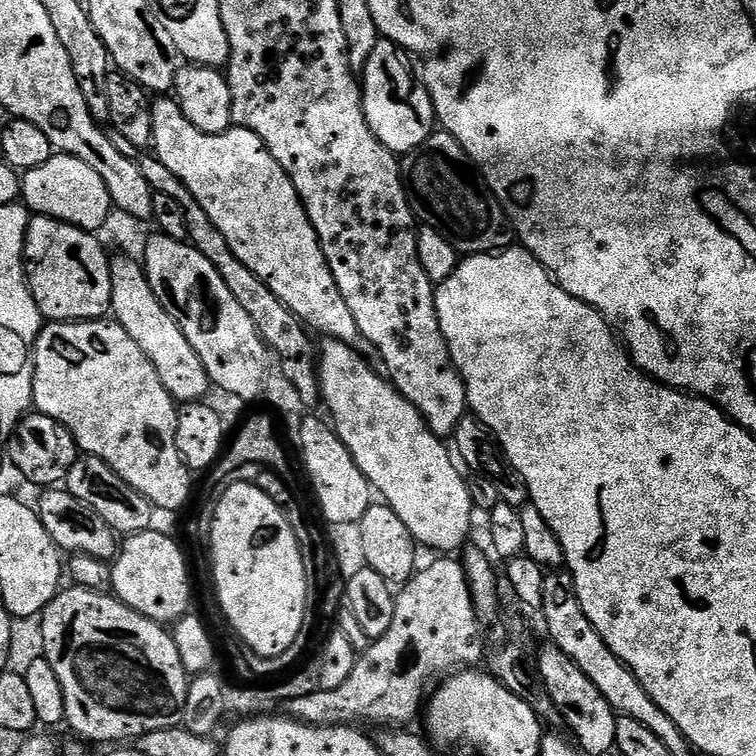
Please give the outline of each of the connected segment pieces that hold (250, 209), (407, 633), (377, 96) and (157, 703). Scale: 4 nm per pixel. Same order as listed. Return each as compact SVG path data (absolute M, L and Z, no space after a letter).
M168 94L153 99L152 113L154 155L175 177L181 179L198 200L198 205L202 206L222 237L226 238L238 261L252 270L305 325L325 332L325 337L350 345L365 358L375 357L376 347L364 337L362 330L358 330L358 322L354 322L354 314L350 314L350 306L346 306L346 298L342 298L342 290L338 290L338 282L334 282L334 274L322 254L320 239L306 214L304 203L294 190L286 170L282 170L262 138L258 138L254 130L239 126L233 126L222 134L206 134L198 130L198 126L194 126L186 114L182 114L182 106Z
M436 558L433 564L428 564L425 568L423 565L412 579L401 587L404 589L395 593L396 605L390 630L386 630L382 638L371 641L367 650L357 655L353 672L347 676L346 682L342 682L342 686L338 686L338 690L317 688L314 694L285 700L282 705L283 715L290 716L293 720L301 720L303 724L316 724L320 728L348 726L356 722L352 720L369 720L372 724L384 724L380 726L404 726L407 725L404 724L407 720L414 719L419 712L421 715L426 693L433 682L439 681L453 670L479 665L476 663L479 660L481 663L486 656L486 641L476 617L476 607L472 601L463 563L459 559L452 559L456 558Z
M381 38L378 46L374 46L370 62L366 62L362 73L366 122L378 142L397 154L407 154L422 146L422 142L426 142L438 124L430 94L417 77L416 80L412 77L403 58L401 49L391 40Z
M75 586L57 592L38 623L40 640L44 643L43 659L54 666L54 674L58 674L58 682L62 682L67 727L72 727L81 741L93 740L96 744L112 746L117 742L135 741L150 734L150 730L177 727L183 721L190 674L182 666L178 646L174 646L171 631L165 625L135 612L115 595Z

